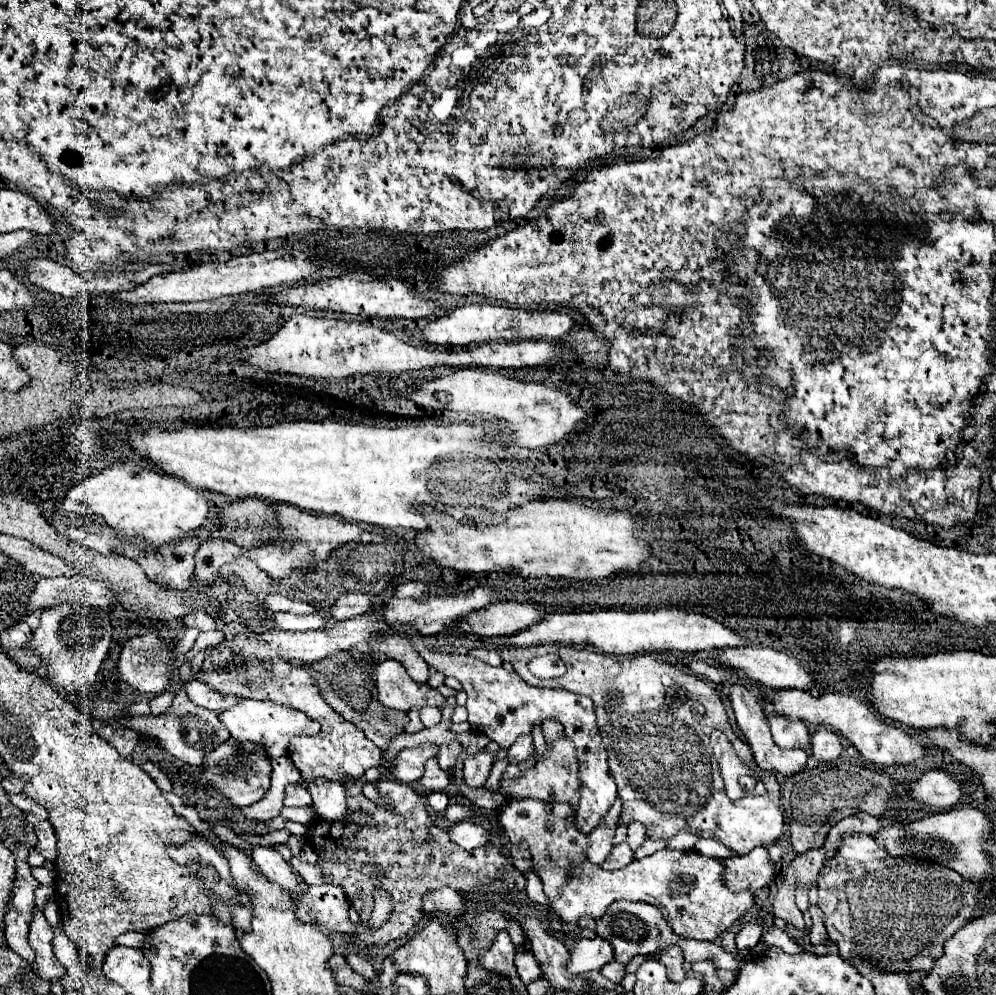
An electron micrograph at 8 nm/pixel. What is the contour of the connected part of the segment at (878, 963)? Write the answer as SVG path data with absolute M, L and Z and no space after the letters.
M854 834L854 836L848 836L844 840L844 846L838 850L838 854L834 856L834 860L830 862L828 868L822 870L820 874L820 882L818 882L818 906L822 908L824 912L824 924L826 924L826 930L828 930L828 938L832 944L838 946L838 954L844 958L844 960L852 960L852 956L858 956L862 962L870 964L872 968L876 970L882 970L882 972L914 972L914 970L924 970L924 972L930 972L932 966L934 966L934 960L940 958L942 954L942 946L944 942L956 932L960 930L964 924L968 924L972 918L974 918L974 912L978 910L978 904L980 904L980 888L978 886L946 886L946 880L964 880L958 872L952 872L952 870L946 870L944 866L938 866L938 864L932 864L928 860L916 860L916 858L892 858L888 856L886 848L882 848L872 836L866 836L866 834Z

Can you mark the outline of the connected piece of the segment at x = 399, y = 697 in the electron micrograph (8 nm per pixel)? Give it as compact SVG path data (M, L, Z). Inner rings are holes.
M384 660L374 668L380 704L394 710L410 710L424 706L444 706L446 698L428 684L414 682L404 666L396 660Z

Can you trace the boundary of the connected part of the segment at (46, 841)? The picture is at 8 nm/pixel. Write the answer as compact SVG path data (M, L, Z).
M50 820L40 822L36 826L36 836L38 836L38 844L36 850L46 858L46 860L54 860L54 846L56 846L56 832L54 826L50 824Z

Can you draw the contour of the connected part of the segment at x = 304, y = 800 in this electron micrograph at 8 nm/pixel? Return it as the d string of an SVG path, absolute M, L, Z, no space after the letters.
M288 784L286 786L286 796L284 796L284 806L310 806L312 804L312 796L308 790L296 786L296 784Z

